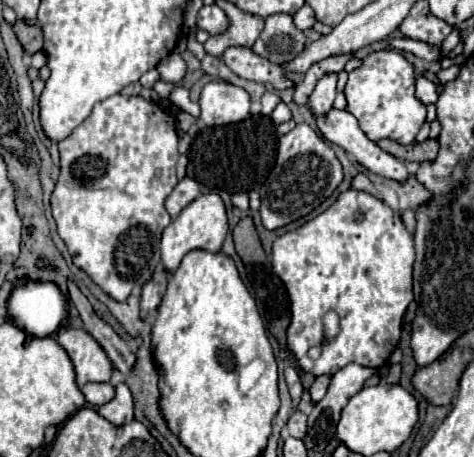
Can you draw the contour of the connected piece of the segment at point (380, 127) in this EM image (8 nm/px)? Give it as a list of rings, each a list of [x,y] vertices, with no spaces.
[[[397,50],[373,52],[363,60],[363,66],[349,74],[347,86],[347,112],[351,112],[361,130],[373,140],[391,138],[399,144],[413,144],[421,124],[425,122],[425,106],[415,98],[415,72],[413,66]]]

